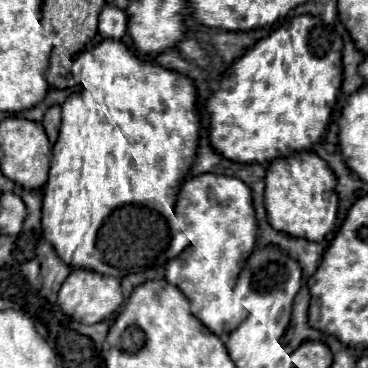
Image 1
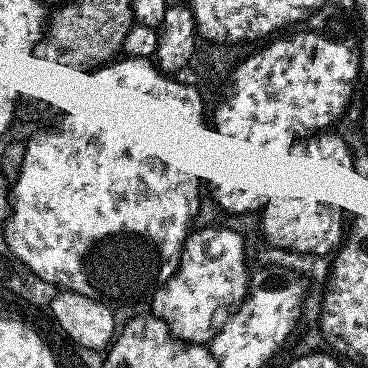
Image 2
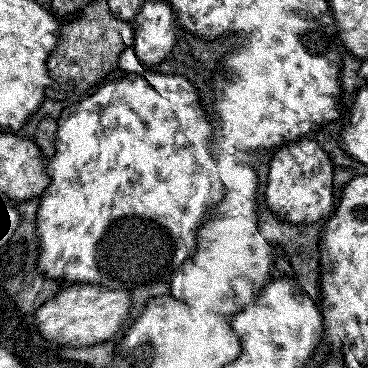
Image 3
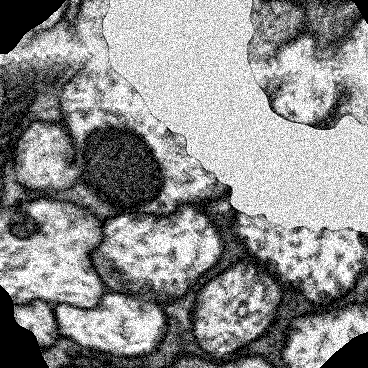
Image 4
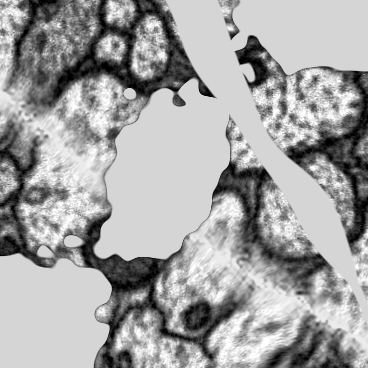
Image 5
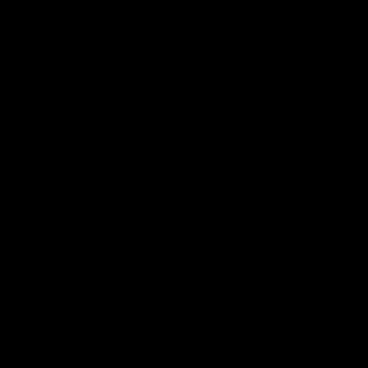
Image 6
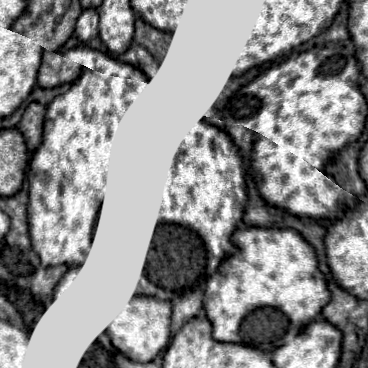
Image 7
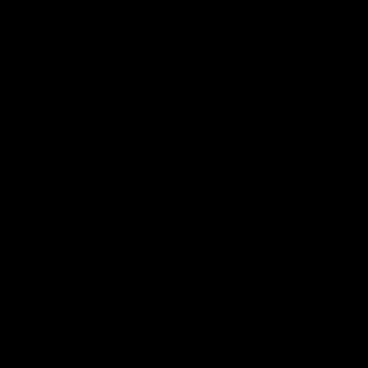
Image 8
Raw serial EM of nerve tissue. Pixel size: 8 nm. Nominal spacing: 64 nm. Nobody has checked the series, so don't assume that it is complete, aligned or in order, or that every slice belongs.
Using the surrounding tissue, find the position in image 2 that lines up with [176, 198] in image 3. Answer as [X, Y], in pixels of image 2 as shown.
[163, 214]

